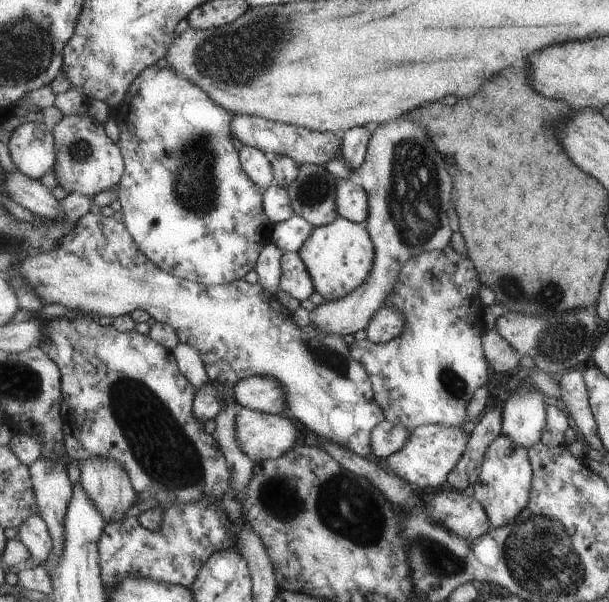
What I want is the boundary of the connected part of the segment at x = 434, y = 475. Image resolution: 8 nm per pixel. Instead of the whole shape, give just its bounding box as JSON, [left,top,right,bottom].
[386,424,470,489]

